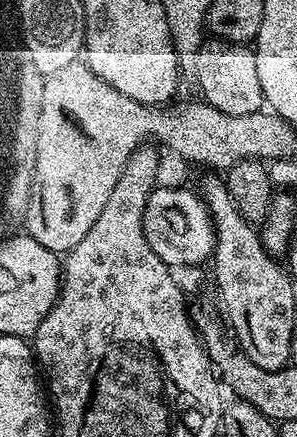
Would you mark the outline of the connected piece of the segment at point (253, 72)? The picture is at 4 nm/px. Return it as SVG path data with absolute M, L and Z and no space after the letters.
M206 41L196 50L194 56L196 62L196 83L200 86L203 102L208 103L214 109L222 109L222 113L241 115L242 113L254 113L265 106L262 85L258 82L258 61L256 52L251 46L242 43L226 43L223 41Z

